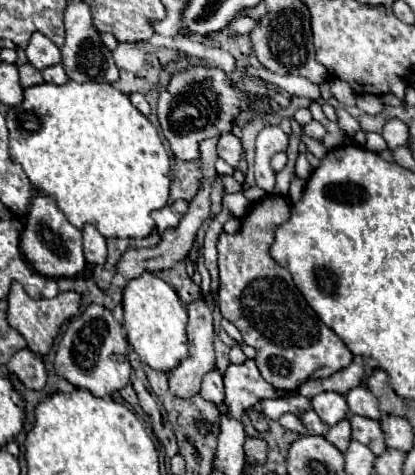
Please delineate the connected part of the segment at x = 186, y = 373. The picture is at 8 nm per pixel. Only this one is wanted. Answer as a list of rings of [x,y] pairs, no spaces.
[[[208,292],[208,294],[200,294],[196,300],[188,302],[186,304],[186,310],[188,310],[188,324],[186,324],[186,332],[188,332],[188,338],[190,338],[190,354],[188,358],[180,360],[180,364],[168,372],[168,388],[174,396],[178,398],[192,398],[194,394],[198,394],[200,390],[200,382],[204,378],[204,374],[208,374],[208,370],[214,368],[214,328],[212,328],[212,310],[214,310],[214,304],[216,304],[216,292]]]

